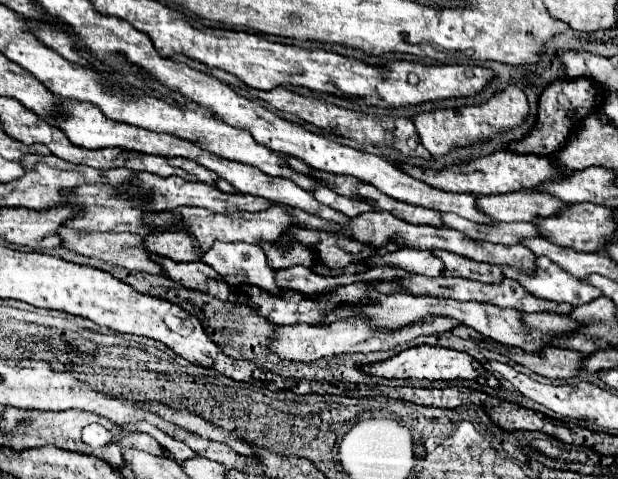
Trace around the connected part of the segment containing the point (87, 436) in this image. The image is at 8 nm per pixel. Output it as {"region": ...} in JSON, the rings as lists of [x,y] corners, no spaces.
{"region":[[[88,424],[82,428],[82,442],[86,442],[92,448],[104,446],[114,442],[118,436],[112,430],[106,430],[102,424]]]}

